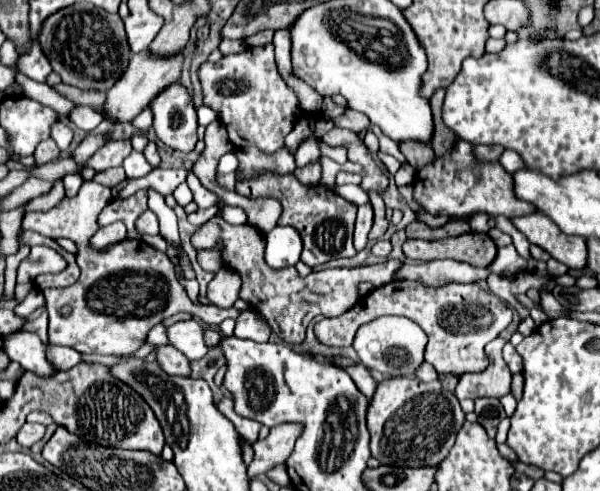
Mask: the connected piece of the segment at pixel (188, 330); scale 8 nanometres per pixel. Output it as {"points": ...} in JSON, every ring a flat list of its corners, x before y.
{"points":[[185,320,169,326,169,340,171,346,181,350,189,360,199,360,209,352,209,346,205,344,205,330,207,326,199,320]]}

